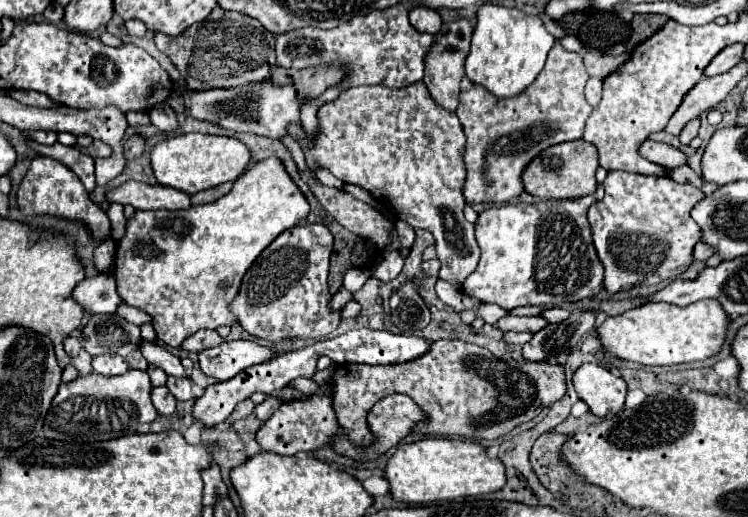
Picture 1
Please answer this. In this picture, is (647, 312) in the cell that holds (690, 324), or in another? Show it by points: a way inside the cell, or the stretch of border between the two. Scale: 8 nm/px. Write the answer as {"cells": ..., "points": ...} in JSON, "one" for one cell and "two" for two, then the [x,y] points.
{"cells":"one","points":[[667,324]]}

